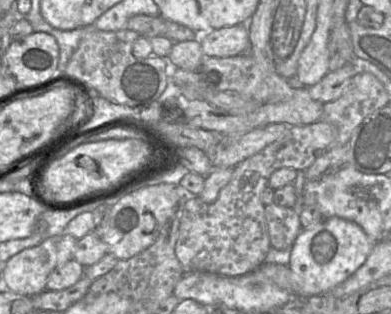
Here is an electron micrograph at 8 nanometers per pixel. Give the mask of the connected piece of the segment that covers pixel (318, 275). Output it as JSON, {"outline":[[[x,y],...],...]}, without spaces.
{"outline":[[[339,217],[324,218],[319,224],[302,229],[291,246],[288,265],[296,275],[298,297],[326,293],[344,282],[365,263],[374,244],[358,224]]]}

